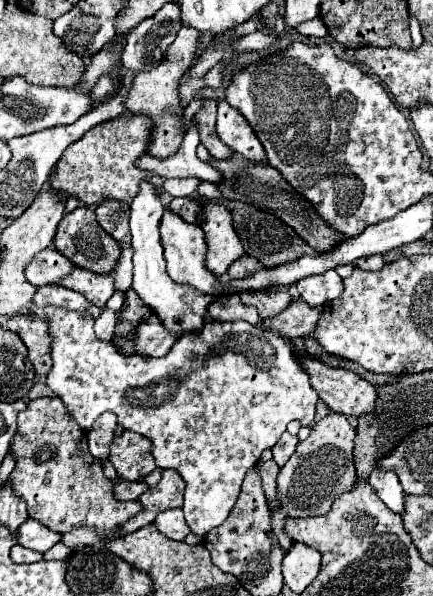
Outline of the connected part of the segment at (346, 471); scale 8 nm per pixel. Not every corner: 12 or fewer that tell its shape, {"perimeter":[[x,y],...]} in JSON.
{"perimeter":[[328,414],[280,468],[272,534],[326,516],[356,482],[356,428]]}

